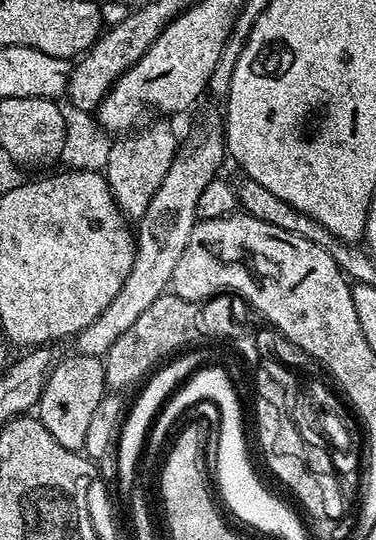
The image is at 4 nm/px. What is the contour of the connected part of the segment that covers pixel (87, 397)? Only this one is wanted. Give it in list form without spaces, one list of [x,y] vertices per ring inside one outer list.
[[[84,353],[70,356],[64,356],[48,373],[43,392],[39,395],[37,416],[39,422],[49,431],[49,435],[53,435],[57,443],[61,443],[61,447],[79,451],[85,443],[89,422],[93,420],[93,414],[108,392],[109,386],[105,379],[105,367],[100,358],[90,357]]]

